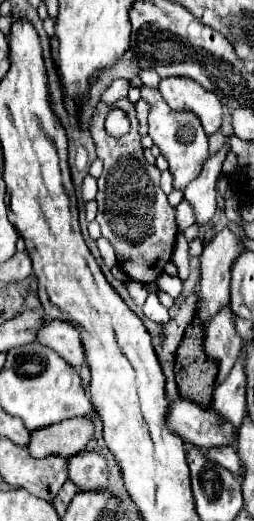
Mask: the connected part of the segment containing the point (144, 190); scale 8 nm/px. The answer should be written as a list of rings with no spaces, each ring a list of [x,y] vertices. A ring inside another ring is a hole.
[[[129,98],[117,100],[115,104],[101,104],[91,120],[91,136],[97,144],[97,156],[103,160],[103,174],[99,178],[97,192],[97,222],[101,226],[103,238],[107,238],[115,252],[119,266],[131,280],[151,282],[155,280],[165,264],[171,260],[177,226],[175,226],[175,208],[167,202],[167,194],[163,194],[159,186],[159,170],[151,170],[143,156],[141,136],[139,136],[139,120],[135,116],[135,104]],[[113,108],[121,108],[131,118],[131,132],[123,138],[111,138],[105,132],[105,118]]]

